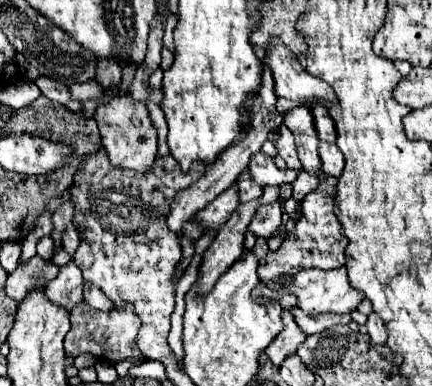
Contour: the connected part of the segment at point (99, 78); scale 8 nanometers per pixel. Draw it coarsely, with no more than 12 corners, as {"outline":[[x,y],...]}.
{"outline":[[112,58],[98,60],[94,80],[104,88],[120,82],[122,68]]}

